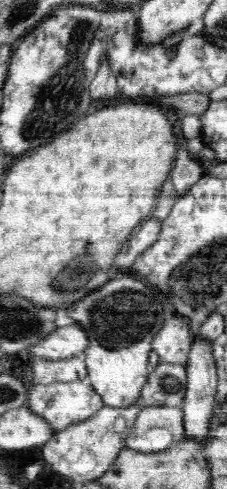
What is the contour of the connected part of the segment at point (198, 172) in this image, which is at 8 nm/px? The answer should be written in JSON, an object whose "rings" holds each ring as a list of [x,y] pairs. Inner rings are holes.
{"rings":[[[186,143],[177,146],[177,150],[179,150],[179,154],[177,154],[177,160],[173,164],[169,179],[177,190],[177,196],[180,197],[187,194],[205,175],[205,170],[204,166],[194,160],[194,156],[187,151]]]}

